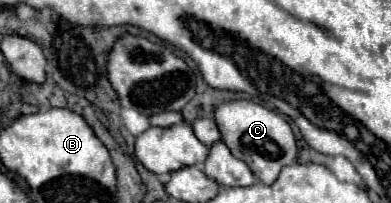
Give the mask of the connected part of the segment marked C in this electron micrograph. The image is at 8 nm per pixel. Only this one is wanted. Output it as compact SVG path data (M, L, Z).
M242 99L242 101L232 101L232 103L222 103L220 107L216 107L214 115L222 131L222 141L230 147L234 157L242 159L254 171L254 175L264 185L274 183L282 167L296 163L298 149L296 149L294 133L290 125L286 123L286 119L280 117L278 113L262 107L260 103Z

